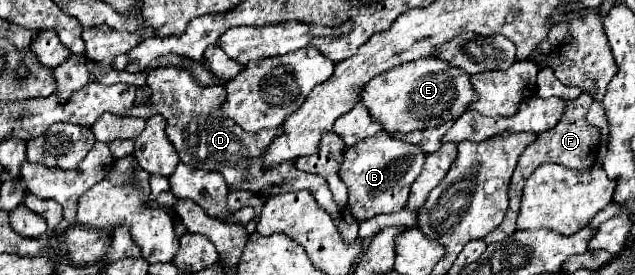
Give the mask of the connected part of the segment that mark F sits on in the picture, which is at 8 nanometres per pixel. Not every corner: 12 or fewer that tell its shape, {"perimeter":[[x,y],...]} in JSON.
{"perimeter":[[592,98],[568,100],[562,120],[518,160],[504,222],[486,244],[516,232],[522,186],[546,162],[586,170],[600,128],[586,122]]}

